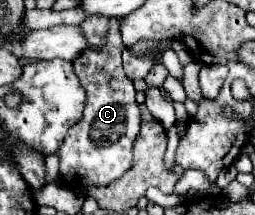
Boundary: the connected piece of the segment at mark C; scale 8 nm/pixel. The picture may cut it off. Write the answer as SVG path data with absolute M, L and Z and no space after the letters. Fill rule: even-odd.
M111 19L105 49L87 49L73 61L75 73L87 93L83 117L67 131L63 145L57 149L61 179L69 187L87 193L89 187L109 185L133 167L133 143L141 129L139 105L135 101L133 81L127 79L121 67L121 31L117 19Z

